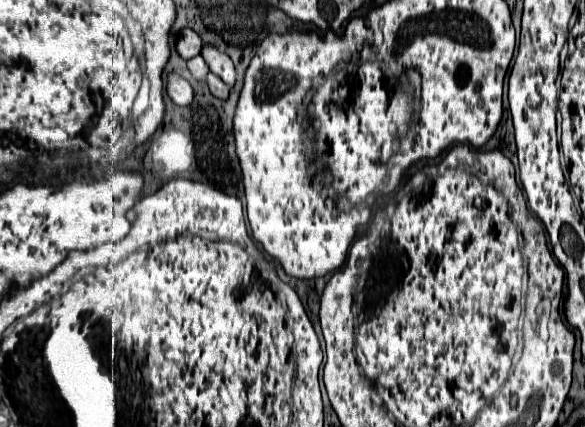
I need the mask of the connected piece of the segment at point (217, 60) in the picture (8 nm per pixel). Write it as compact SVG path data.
M206 45L202 49L202 57L204 57L204 61L208 63L208 67L210 67L210 71L214 75L218 75L226 85L234 87L234 83L236 83L236 69L234 69L232 59L226 53L218 51L216 47Z

